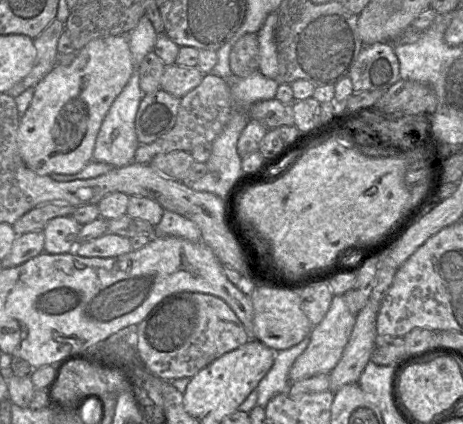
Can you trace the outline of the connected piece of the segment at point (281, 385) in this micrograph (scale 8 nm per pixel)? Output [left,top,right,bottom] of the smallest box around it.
[256,334,310,408]

